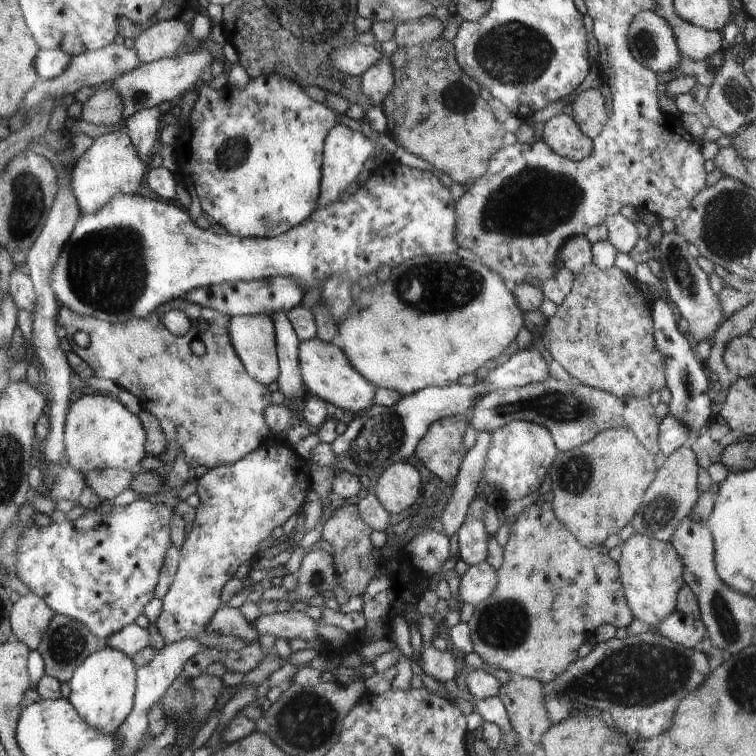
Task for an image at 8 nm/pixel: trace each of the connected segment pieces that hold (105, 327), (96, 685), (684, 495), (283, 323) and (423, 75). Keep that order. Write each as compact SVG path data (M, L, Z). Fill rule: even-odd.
M185 298L168 303L159 310L160 312L152 312L152 316L146 318L128 320L126 324L110 324L94 316L82 316L64 307L60 308L60 324L66 330L70 348L90 366L92 372L94 366L100 366L100 378L112 380L120 388L132 392L142 402L142 408L158 418L170 444L166 459L171 458L173 452L182 450L186 464L192 469L197 466L211 469L238 463L244 456L262 446L270 436L264 412L272 405L272 392L247 372L235 351L230 333L231 317L192 304ZM170 308L180 310L188 316L188 334L174 336L164 326L162 318ZM200 322L206 322L206 330L198 328ZM83 331L90 337L88 347L80 347L74 342L74 335ZM192 340L204 342L204 356L198 358L190 352L188 344ZM172 428L176 428L176 446L170 442Z
M104 647L87 656L86 660L74 670L69 680L69 700L80 713L88 725L99 729L106 736L115 736L119 728L131 714L134 702L134 661L128 658L127 653L110 647Z
M684 444L674 454L668 455L660 467L659 474L656 475L654 482L643 496L644 508L638 507L638 512L631 520L634 533L654 536L656 540L664 542L669 542L674 538L679 524L684 521L684 514L688 516L692 512L692 506L696 504L696 498L698 498L696 474L698 474L696 454L688 444Z
M276 312L273 319L278 337L280 366L280 376L277 380L278 388L285 399L290 398L294 401L306 394L299 365L300 341L296 336L297 331L292 328L292 324L286 316L286 312Z
M440 38L421 46L398 47L389 59L394 65L395 88L381 106L387 120L386 134L414 156L432 164L437 174L448 174L456 184L470 186L482 178L488 170L488 160L502 148L504 128L482 100L478 82L459 64L453 41Z

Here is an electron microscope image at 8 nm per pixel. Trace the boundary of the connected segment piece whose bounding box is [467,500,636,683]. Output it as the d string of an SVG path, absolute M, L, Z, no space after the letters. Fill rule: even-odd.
M540 500L514 518L510 526L510 537L503 550L504 558L502 565L497 570L498 584L495 590L492 591L492 594L486 600L475 605L474 613L470 621L467 622L474 647L473 652L478 654L482 660L487 661L488 666L504 669L514 677L528 677L539 680L542 683L552 682L552 680L558 678L564 671L568 670L568 667L574 664L574 660L578 656L578 648L586 642L586 638L594 632L594 628L602 625L612 625L617 629L622 627L629 628L636 621L635 614L627 603L626 590L623 588L619 565L609 556L609 550L604 545L598 545L594 548L586 548L581 545L578 538L555 515L554 506L550 501Z

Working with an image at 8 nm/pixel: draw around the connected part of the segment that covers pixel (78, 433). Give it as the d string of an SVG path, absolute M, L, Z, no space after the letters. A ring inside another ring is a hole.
M98 393L78 398L67 414L65 463L86 477L88 472L104 468L134 470L134 466L146 456L146 436L140 420L130 414L122 403Z

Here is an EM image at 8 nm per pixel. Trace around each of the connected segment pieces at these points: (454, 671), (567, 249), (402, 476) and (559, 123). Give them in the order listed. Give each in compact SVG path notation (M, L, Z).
M423 645L422 662L420 666L427 677L434 678L437 682L448 682L460 672L458 658L451 649L441 651L433 645Z
M585 235L568 239L558 254L558 270L568 270L573 275L592 263L591 244Z
M404 460L391 464L374 483L375 495L390 514L410 508L422 488L422 476L412 464Z
M564 110L545 122L541 139L553 151L570 160L587 159L594 150L594 141L576 126L570 114L564 114Z

